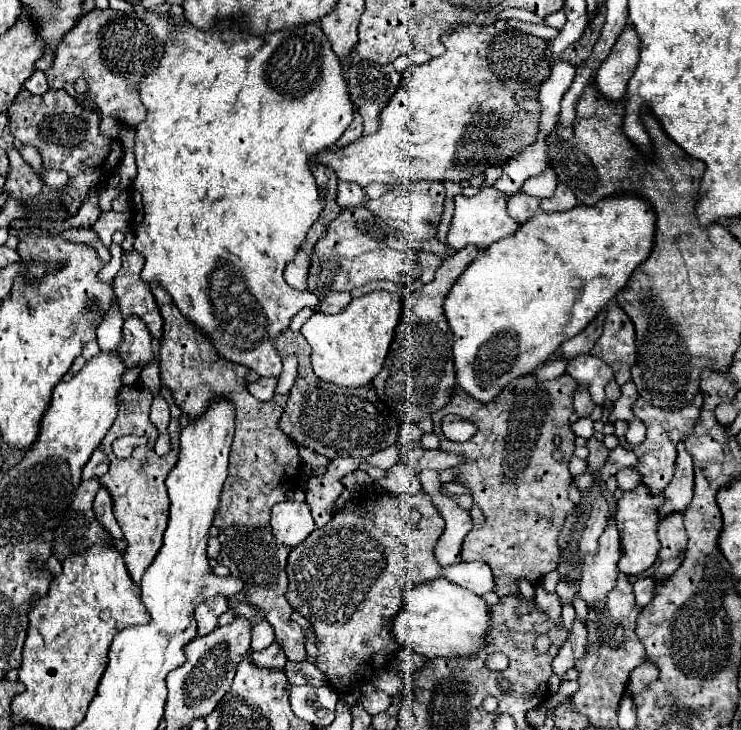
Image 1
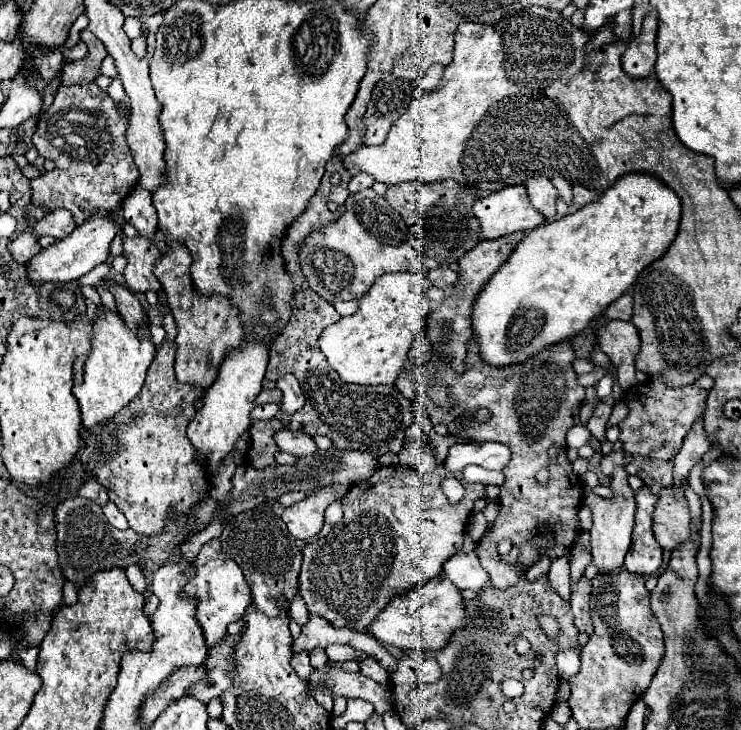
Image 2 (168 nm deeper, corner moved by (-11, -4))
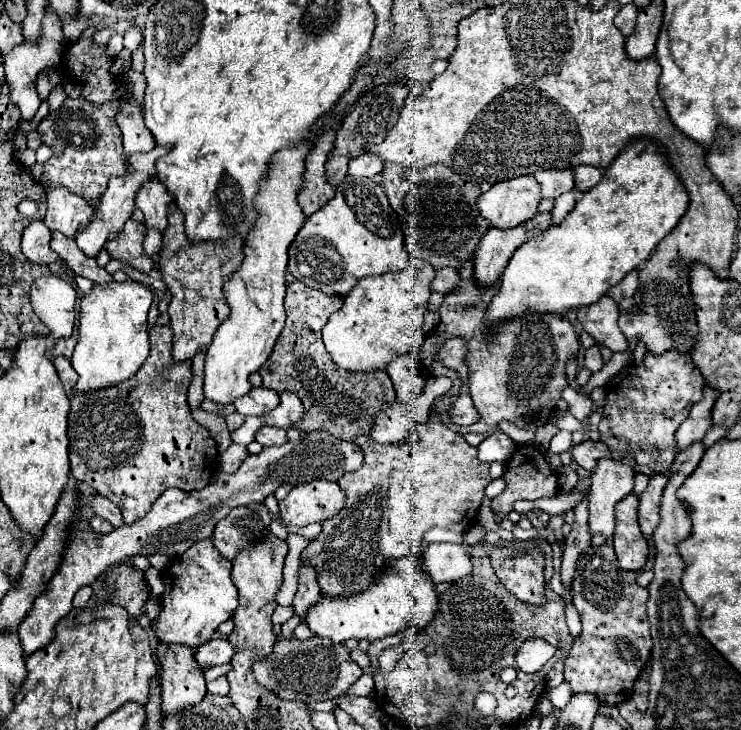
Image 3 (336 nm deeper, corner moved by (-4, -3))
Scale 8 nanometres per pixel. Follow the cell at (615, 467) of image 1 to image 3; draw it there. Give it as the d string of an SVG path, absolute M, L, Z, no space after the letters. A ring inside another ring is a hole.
M586 440L586 442L578 444L578 446L574 446L572 454L574 454L574 460L578 462L578 466L582 466L588 472L592 472L600 458L610 456L610 450L608 450L608 446L604 446L604 442Z

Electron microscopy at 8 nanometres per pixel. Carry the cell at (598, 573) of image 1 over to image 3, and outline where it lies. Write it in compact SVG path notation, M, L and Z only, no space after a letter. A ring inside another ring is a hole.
M602 458L600 464L592 472L592 486L588 490L588 528L590 534L602 534L606 536L606 544L612 542L614 538L614 528L616 528L616 514L614 506L632 492L634 488L634 458Z

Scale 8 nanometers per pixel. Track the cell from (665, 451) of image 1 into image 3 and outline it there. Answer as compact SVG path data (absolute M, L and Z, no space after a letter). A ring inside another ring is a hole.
M670 350L662 356L646 354L642 364L628 364L624 366L608 384L606 384L606 406L602 414L602 422L598 426L602 434L602 442L608 444L614 458L624 458L624 454L634 456L634 472L646 474L648 478L656 474L668 476L668 468L672 460L676 458L676 440L674 432L680 428L680 424L686 420L690 408L702 400L704 390L704 376L702 372L692 364L688 356L678 354L676 350Z

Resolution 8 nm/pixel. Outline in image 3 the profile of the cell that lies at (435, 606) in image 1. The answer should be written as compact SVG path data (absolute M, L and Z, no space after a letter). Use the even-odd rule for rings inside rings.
M400 558L392 560L392 566L388 566L388 570L378 576L378 582L374 580L366 592L348 600L322 598L320 604L312 606L306 620L316 636L330 638L336 644L346 642L348 638L370 642L398 634L408 626L428 626L428 622L432 622L432 614L436 614L436 602L438 594L434 590L432 578L424 574L422 566L414 564L408 558ZM372 604L376 606L372 608Z

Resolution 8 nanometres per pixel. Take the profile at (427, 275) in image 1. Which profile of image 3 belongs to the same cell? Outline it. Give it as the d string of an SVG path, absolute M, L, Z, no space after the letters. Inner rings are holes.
M452 268L436 270L436 276L434 276L434 280L430 282L430 290L432 290L432 292L448 294L458 282L460 282L460 276L458 276L456 270L452 270Z

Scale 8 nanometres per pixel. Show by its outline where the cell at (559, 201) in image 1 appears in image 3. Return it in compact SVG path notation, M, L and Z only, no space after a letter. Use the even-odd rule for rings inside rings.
M578 166L576 172L574 172L574 176L576 176L574 192L580 196L580 194L588 192L590 188L594 188L600 182L600 178L604 176L604 170L594 168L594 166Z

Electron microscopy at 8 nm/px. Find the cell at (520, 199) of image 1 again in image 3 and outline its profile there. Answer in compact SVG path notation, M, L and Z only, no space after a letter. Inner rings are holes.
M540 170L534 174L534 178L540 184L542 198L556 200L560 194L574 188L574 172L570 170Z

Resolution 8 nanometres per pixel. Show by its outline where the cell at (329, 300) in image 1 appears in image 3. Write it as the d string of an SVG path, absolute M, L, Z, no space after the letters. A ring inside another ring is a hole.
M292 282L286 288L284 298L286 308L286 326L276 340L276 346L258 370L264 387L276 392L290 390L300 396L304 402L304 418L296 422L296 430L300 432L330 432L334 438L352 440L356 436L368 436L374 418L382 412L386 404L394 404L396 392L392 380L386 372L346 372L336 368L330 354L322 344L322 326L328 316L342 308L340 296L328 296L320 290L308 288L304 282Z

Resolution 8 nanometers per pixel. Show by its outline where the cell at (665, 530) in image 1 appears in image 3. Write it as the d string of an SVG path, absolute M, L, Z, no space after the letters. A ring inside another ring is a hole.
M656 474L646 492L642 492L640 498L640 508L638 508L638 522L640 530L644 536L652 536L656 526L660 524L660 502L664 494L664 486L668 484L668 478L664 474Z

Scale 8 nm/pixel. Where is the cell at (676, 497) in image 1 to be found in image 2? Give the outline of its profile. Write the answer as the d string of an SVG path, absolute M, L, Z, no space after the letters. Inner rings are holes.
M697 419L691 427L691 431L687 433L683 447L679 449L679 453L675 455L675 469L673 469L673 477L675 477L675 489L683 489L683 477L689 475L691 467L695 463L701 461L703 453L711 447L705 429L703 429L703 419Z

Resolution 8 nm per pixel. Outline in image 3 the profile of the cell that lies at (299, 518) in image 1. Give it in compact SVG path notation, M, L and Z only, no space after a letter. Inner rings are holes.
M314 480L290 490L280 502L280 516L288 526L308 526L332 518L344 506L344 492L336 482Z

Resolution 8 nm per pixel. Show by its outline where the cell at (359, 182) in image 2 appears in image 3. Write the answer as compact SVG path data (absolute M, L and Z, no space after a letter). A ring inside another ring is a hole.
M362 154L358 158L354 158L350 164L348 164L348 174L354 176L354 178L374 178L376 174L382 172L382 162L378 156L372 156L372 154Z

